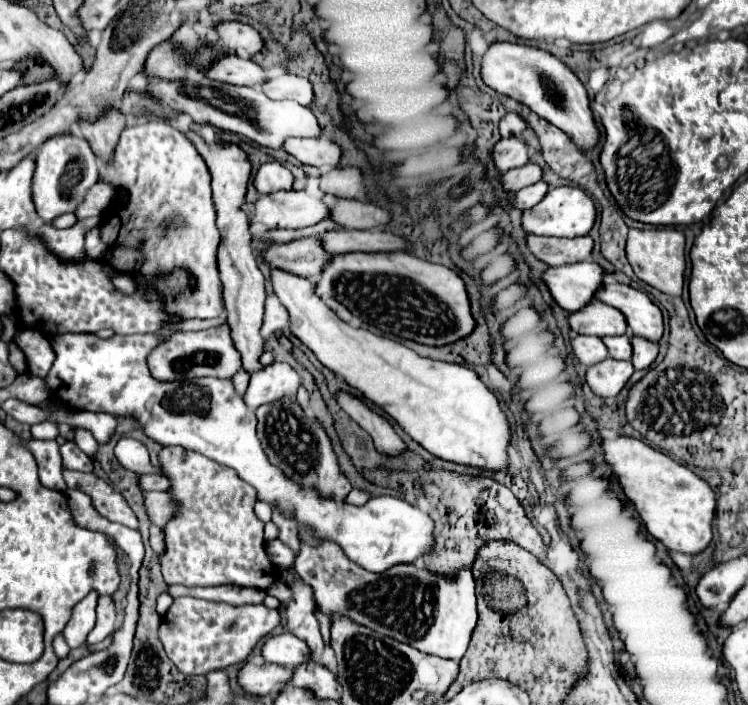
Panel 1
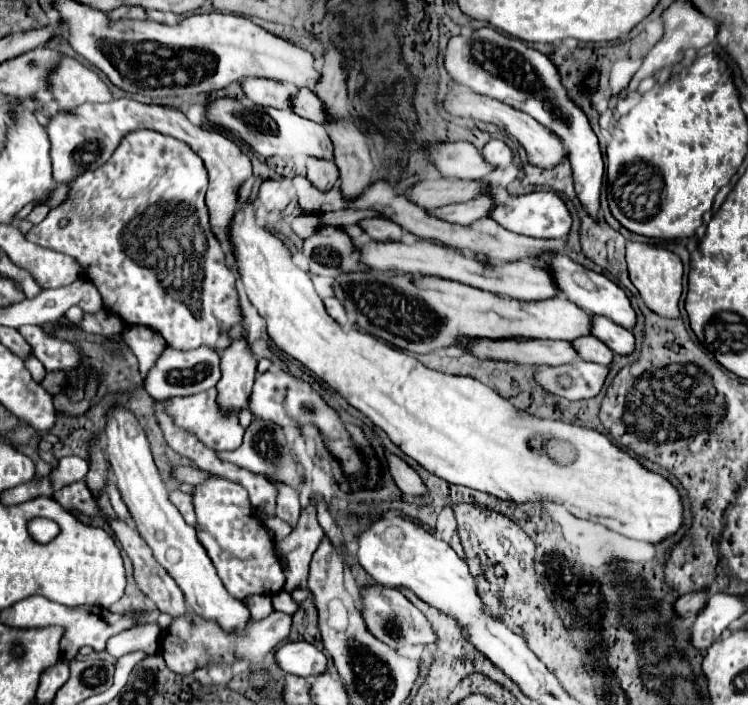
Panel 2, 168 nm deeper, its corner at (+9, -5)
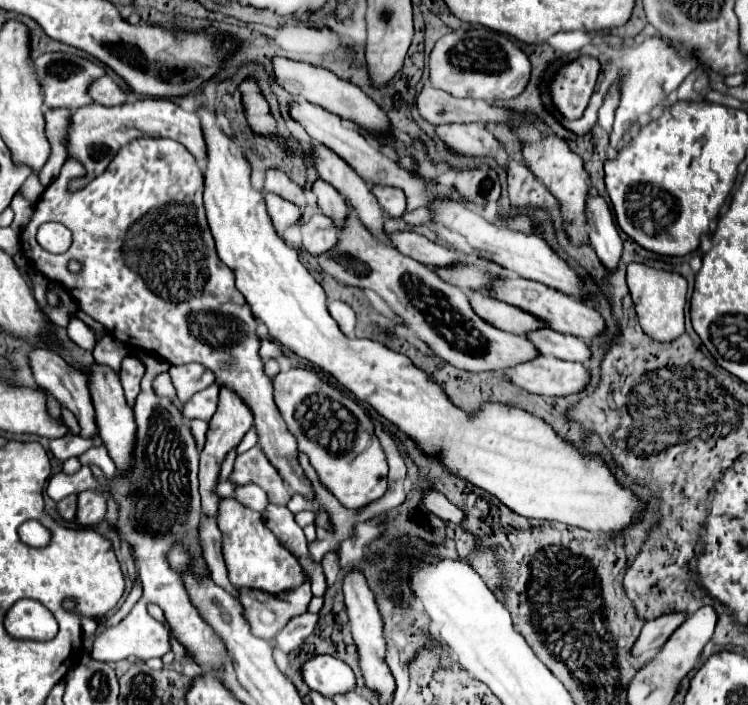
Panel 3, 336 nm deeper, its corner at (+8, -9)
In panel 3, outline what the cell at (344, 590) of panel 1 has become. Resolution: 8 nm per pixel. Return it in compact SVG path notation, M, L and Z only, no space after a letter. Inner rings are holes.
M258 445L236 457L234 473L230 479L232 483L238 483L238 485L246 485L246 483L260 485L268 493L270 503L276 503L276 505L286 505L292 497L282 477L276 473L276 469L272 467L272 463L266 459L266 455Z

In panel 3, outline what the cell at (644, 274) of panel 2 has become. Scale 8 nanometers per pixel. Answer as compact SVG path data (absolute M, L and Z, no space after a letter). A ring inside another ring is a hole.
M642 263L626 267L626 283L638 315L642 331L656 343L670 343L684 333L684 305L686 305L686 279L672 271L658 271Z

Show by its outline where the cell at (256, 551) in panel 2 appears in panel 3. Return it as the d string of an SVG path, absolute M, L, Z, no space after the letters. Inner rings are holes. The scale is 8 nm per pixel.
M222 499L218 513L218 527L224 533L222 547L230 581L236 587L250 587L278 595L282 591L294 591L306 581L304 569L298 563L298 559L288 549L282 547L276 535L264 525L260 513L246 509L236 499Z

